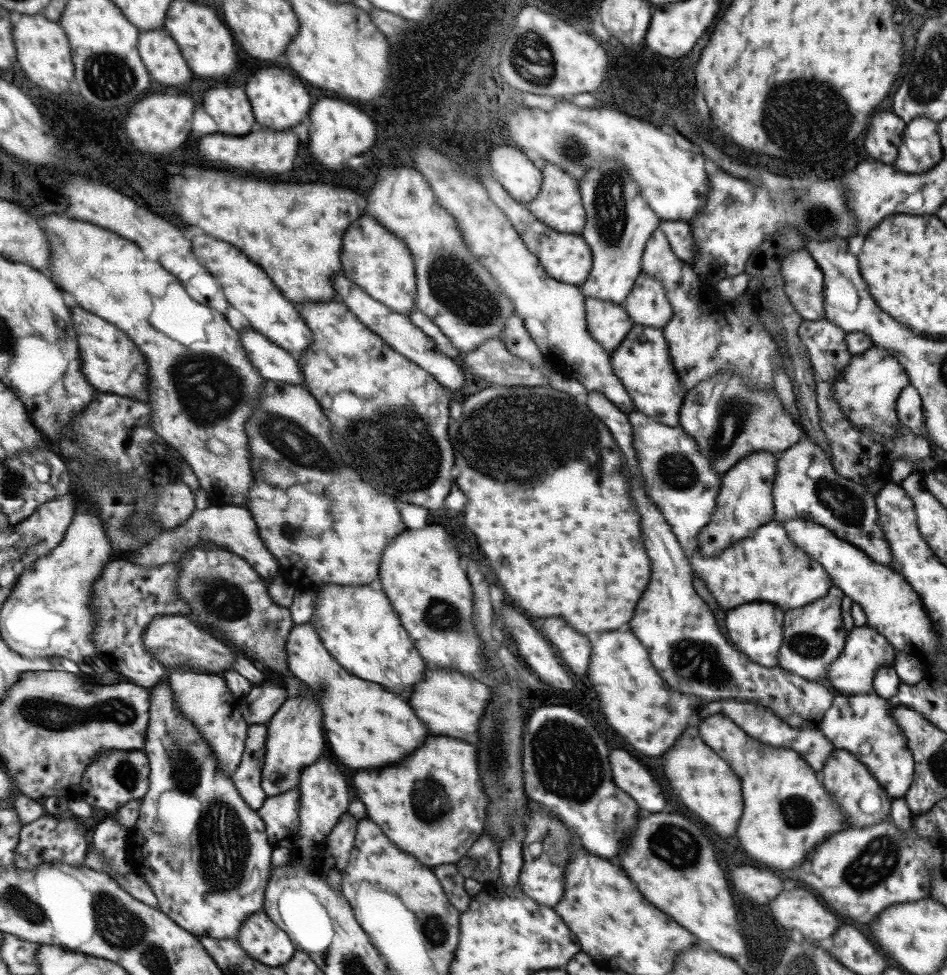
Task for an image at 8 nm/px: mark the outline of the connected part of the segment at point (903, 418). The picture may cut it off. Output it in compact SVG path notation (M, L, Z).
M903 387L896 398L898 424L906 426L913 434L927 440L928 432L923 424L923 413L919 393L915 387Z

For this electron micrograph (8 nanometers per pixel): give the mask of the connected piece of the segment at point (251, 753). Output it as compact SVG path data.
M268 724L250 725L242 763L233 774L239 792L255 810L259 810L269 797L262 787L267 737Z

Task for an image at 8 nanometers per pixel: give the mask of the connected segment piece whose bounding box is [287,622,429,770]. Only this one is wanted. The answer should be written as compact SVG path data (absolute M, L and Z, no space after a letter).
M297 622L287 643L291 670L312 692L322 692L325 733L329 749L336 758L351 768L385 768L399 764L407 752L415 752L429 736L427 726L417 718L415 710L397 694L387 692L381 684L361 680L351 674L327 650L319 633L310 622Z

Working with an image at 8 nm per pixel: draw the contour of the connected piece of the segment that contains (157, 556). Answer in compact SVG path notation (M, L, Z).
M211 503L204 509L197 509L194 515L181 526L161 532L153 542L142 549L125 551L124 559L141 567L159 567L166 563L177 564L185 551L195 548L199 543L213 543L242 556L248 564L268 583L277 578L279 562L267 548L265 541L259 534L259 528L253 520L253 514L247 506L219 505Z

